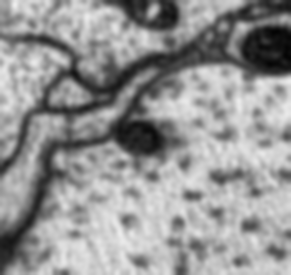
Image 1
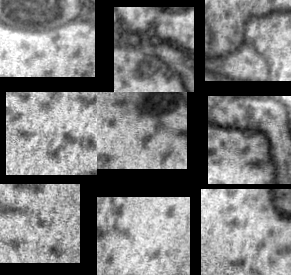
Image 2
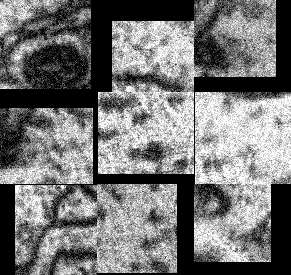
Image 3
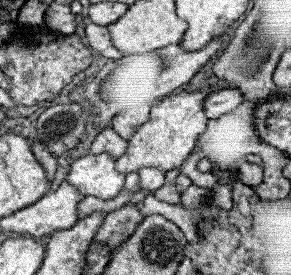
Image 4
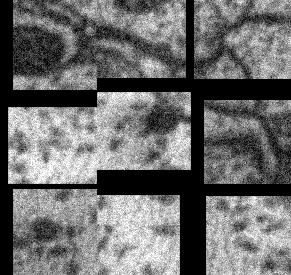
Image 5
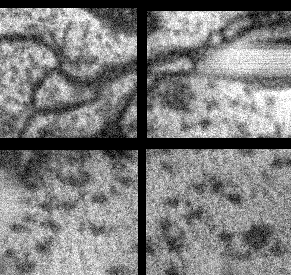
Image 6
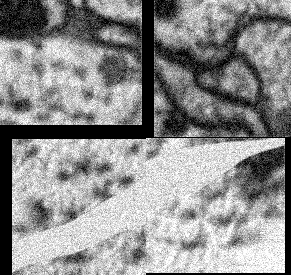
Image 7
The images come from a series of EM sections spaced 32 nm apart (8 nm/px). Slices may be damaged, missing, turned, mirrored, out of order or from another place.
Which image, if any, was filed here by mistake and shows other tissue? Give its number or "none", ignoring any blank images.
4

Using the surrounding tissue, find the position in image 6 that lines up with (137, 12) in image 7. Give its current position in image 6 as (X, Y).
(158, 39)

